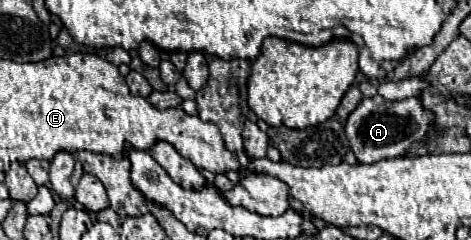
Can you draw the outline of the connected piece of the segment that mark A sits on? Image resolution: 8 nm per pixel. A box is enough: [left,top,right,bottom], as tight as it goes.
[345,95,433,163]

